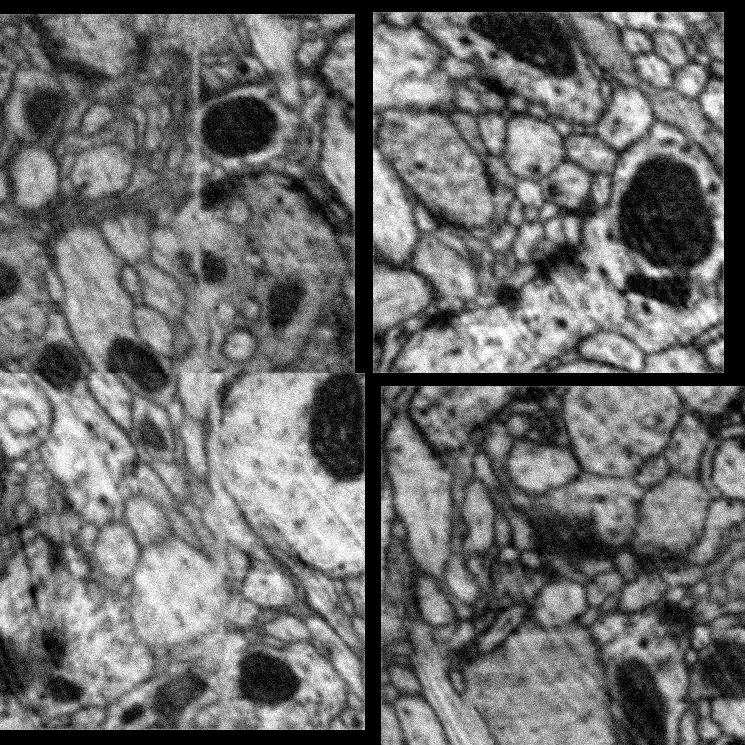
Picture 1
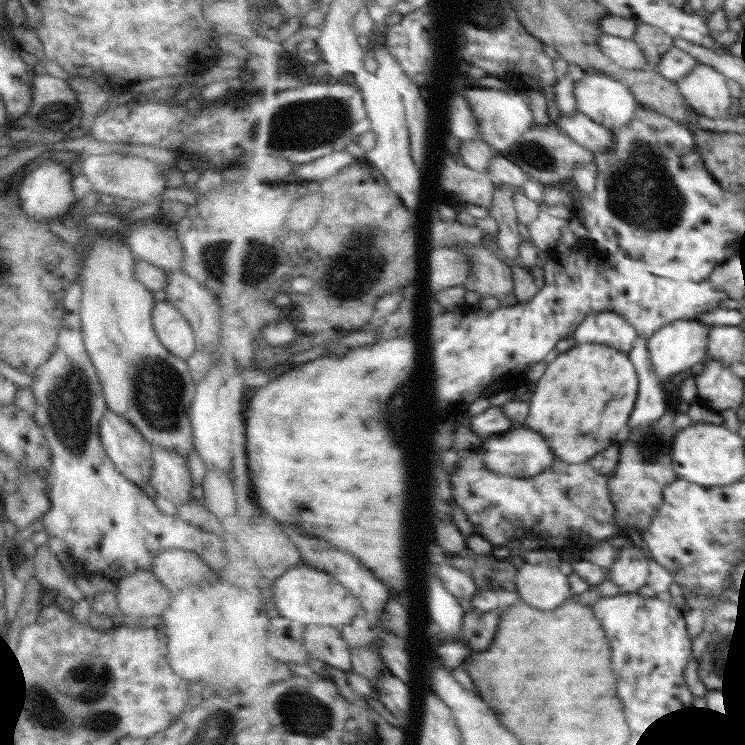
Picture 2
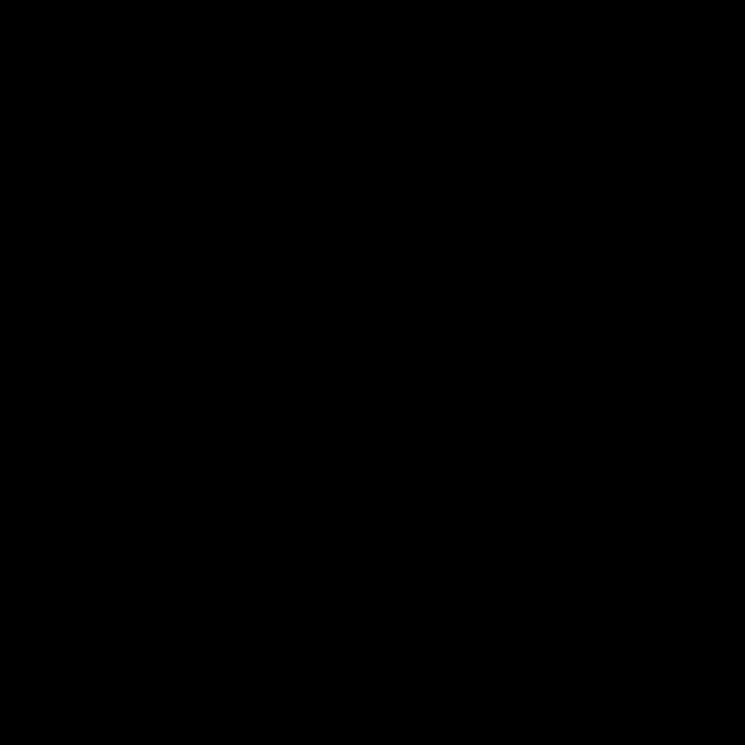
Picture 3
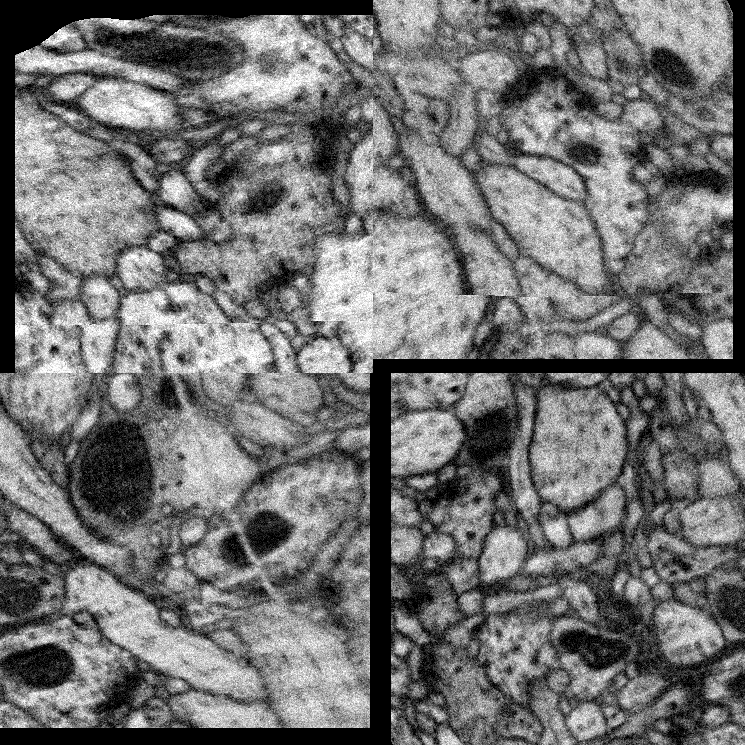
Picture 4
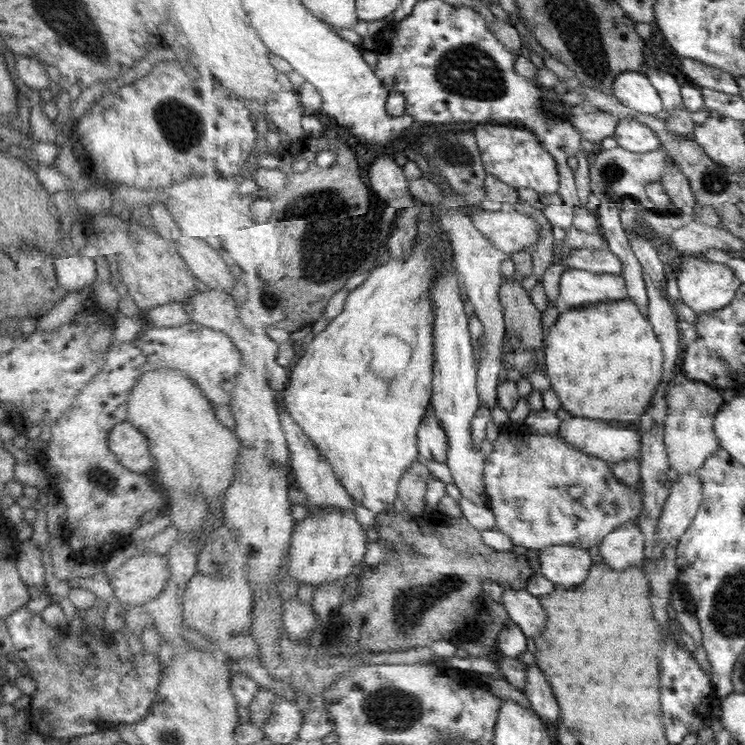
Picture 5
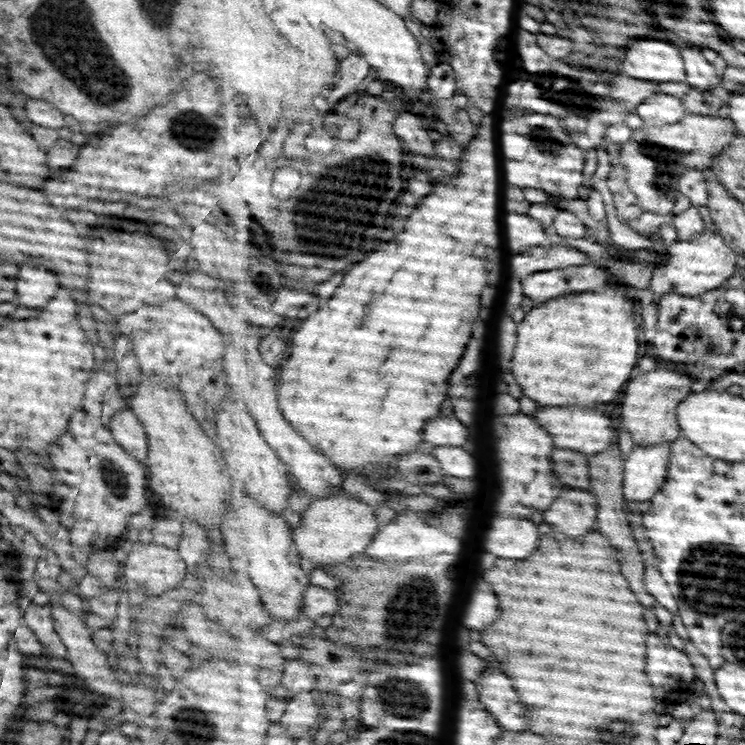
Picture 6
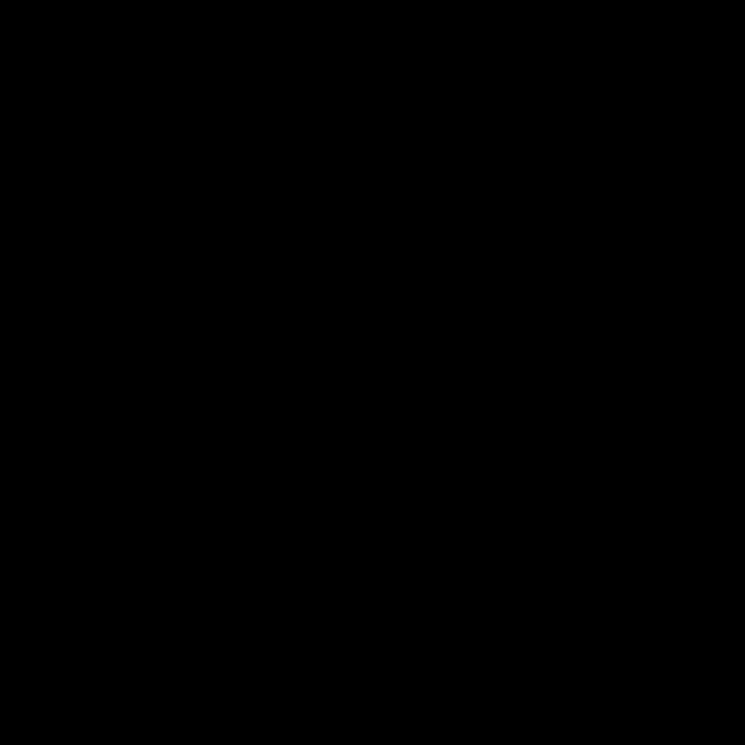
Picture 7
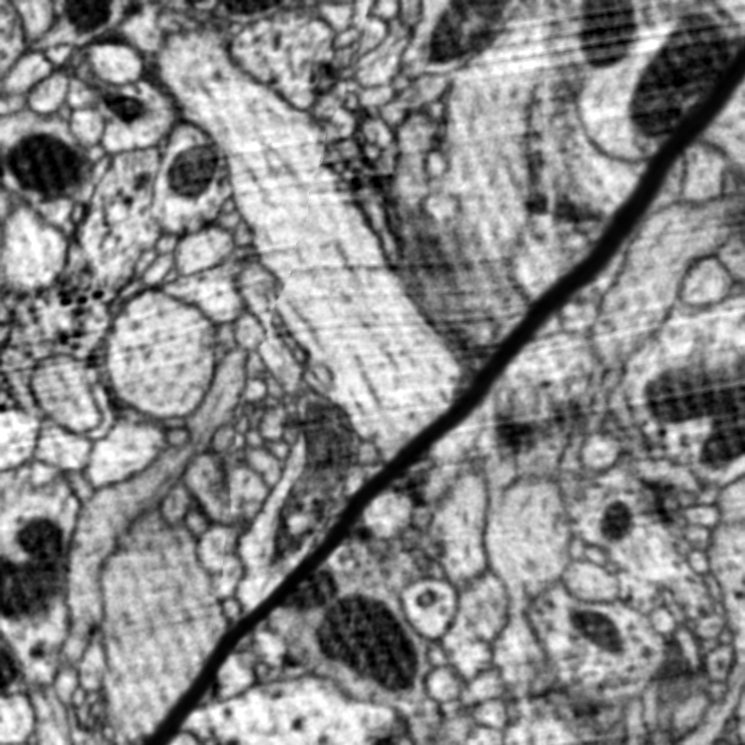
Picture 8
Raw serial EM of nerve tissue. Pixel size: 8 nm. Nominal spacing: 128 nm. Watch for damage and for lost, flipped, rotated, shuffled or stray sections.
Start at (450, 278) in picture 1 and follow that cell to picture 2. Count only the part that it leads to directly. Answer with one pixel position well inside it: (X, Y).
(492, 277)

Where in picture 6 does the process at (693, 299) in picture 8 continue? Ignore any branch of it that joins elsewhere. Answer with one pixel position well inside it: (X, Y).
(35, 285)

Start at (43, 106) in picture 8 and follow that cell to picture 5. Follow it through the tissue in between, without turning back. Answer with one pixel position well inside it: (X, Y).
(669, 88)

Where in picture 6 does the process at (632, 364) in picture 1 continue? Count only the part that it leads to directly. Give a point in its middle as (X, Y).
(543, 287)

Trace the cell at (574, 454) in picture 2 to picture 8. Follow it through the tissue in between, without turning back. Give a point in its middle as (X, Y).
(158, 353)

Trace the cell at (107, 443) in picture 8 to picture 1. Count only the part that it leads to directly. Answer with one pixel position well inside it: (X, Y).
(538, 467)

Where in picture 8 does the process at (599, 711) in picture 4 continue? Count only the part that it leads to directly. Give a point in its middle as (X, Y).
(86, 127)

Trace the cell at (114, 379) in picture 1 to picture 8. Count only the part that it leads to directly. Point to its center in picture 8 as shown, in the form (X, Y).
(600, 451)

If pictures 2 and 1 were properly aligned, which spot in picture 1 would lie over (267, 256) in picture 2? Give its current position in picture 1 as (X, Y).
(220, 260)

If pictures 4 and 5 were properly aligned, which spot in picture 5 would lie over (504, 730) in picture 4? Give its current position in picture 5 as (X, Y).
(721, 166)

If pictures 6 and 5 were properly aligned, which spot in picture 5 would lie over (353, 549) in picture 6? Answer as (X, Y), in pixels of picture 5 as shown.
(353, 556)

